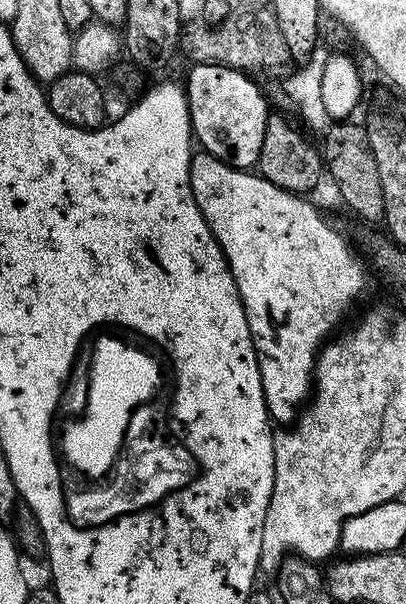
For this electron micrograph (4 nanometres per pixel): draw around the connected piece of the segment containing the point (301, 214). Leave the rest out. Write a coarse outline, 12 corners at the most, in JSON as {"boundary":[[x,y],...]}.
{"boundary":[[189,165],[257,349],[296,423],[366,263],[309,203]]}

